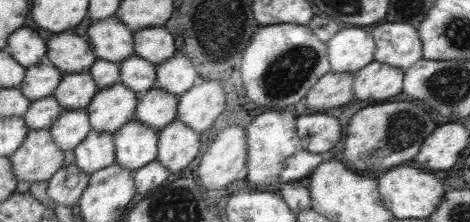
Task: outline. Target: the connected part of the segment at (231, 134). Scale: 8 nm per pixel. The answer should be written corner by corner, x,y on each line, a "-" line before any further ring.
230,126
206,150
196,180
206,190
231,189
237,179
243,179
247,170
248,147
245,128

